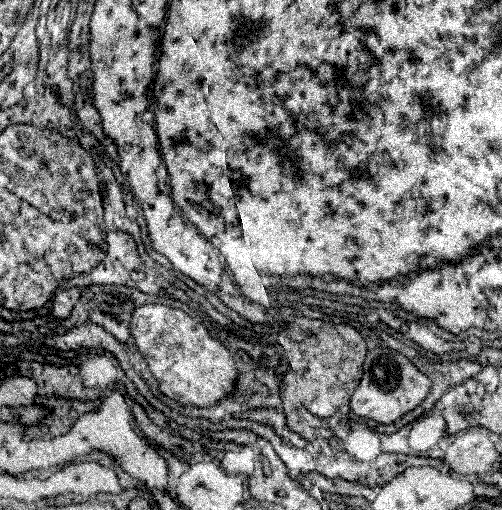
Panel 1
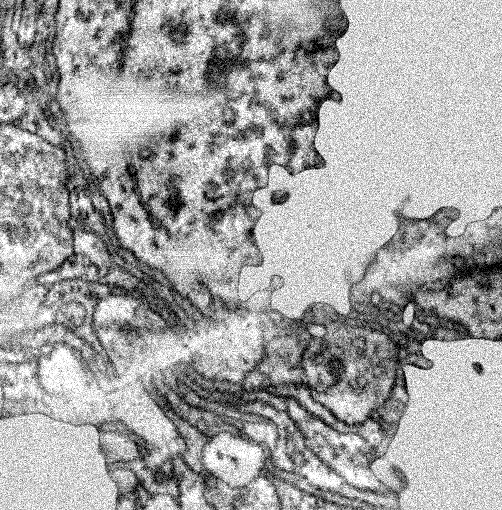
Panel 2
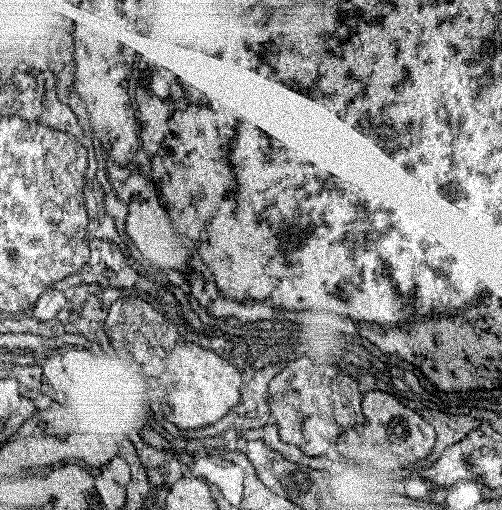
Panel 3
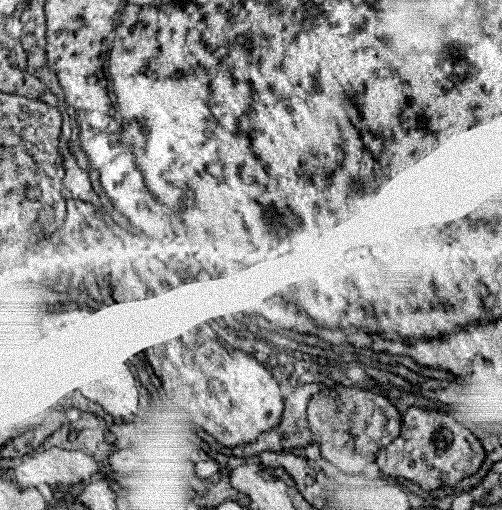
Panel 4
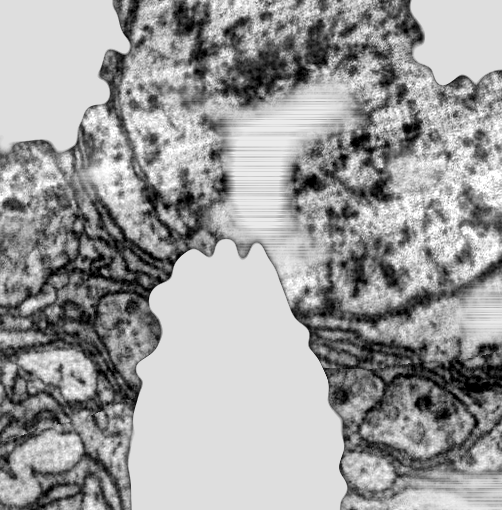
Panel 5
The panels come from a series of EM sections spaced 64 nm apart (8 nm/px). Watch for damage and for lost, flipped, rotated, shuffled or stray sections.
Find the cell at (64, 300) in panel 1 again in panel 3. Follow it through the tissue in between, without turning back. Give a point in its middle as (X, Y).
(53, 301)

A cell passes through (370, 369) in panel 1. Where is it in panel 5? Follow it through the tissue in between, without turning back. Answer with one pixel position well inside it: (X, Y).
(417, 418)

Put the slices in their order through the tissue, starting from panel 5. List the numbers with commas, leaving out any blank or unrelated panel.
5, 4, 3, 2, 1

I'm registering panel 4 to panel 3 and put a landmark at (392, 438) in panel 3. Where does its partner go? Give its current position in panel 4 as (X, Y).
(435, 451)

